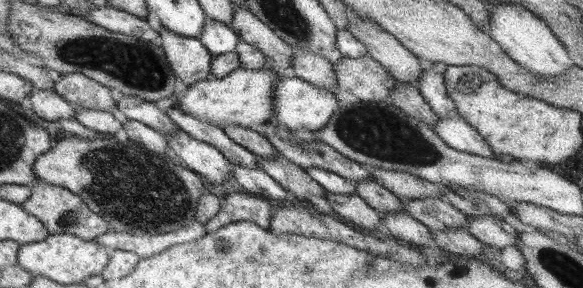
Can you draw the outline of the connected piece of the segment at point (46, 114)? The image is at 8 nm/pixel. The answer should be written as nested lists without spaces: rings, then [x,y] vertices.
[[[34,90],[29,96],[31,108],[43,120],[58,121],[60,118],[75,118],[75,109],[53,90]]]

